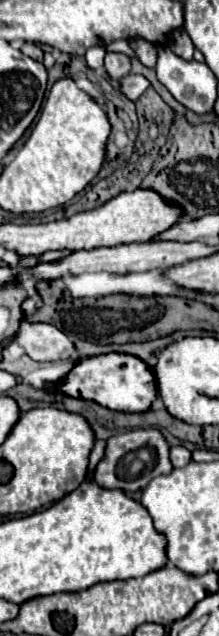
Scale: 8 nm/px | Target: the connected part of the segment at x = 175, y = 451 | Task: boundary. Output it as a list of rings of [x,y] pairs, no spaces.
[[[172,446],[170,448],[170,462],[172,462],[172,466],[180,468],[180,466],[186,466],[190,460],[192,460],[192,456],[190,456],[190,452],[184,446]]]

